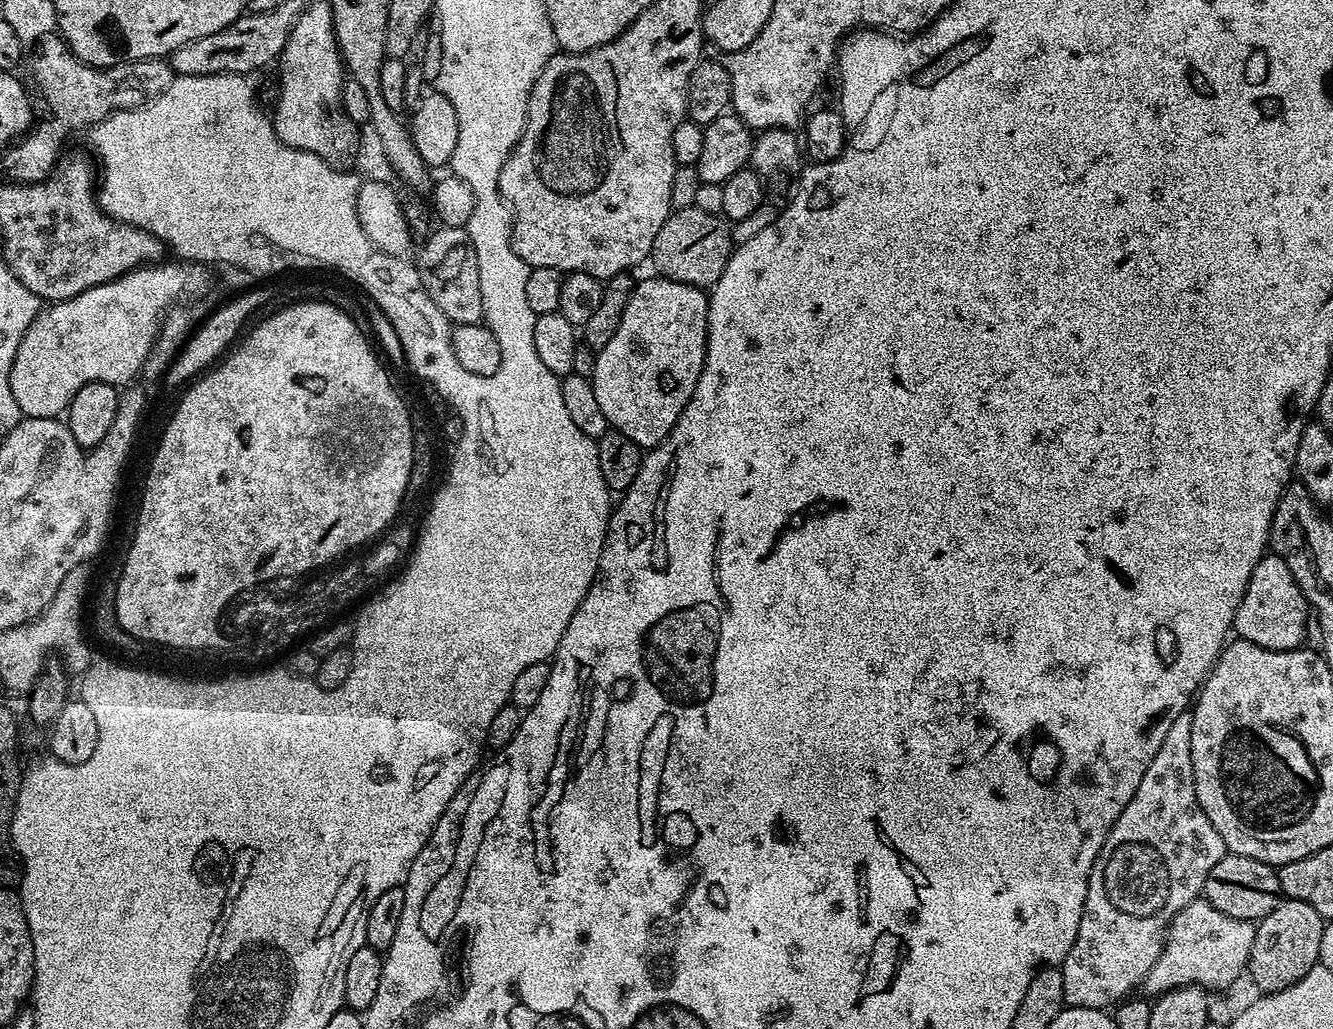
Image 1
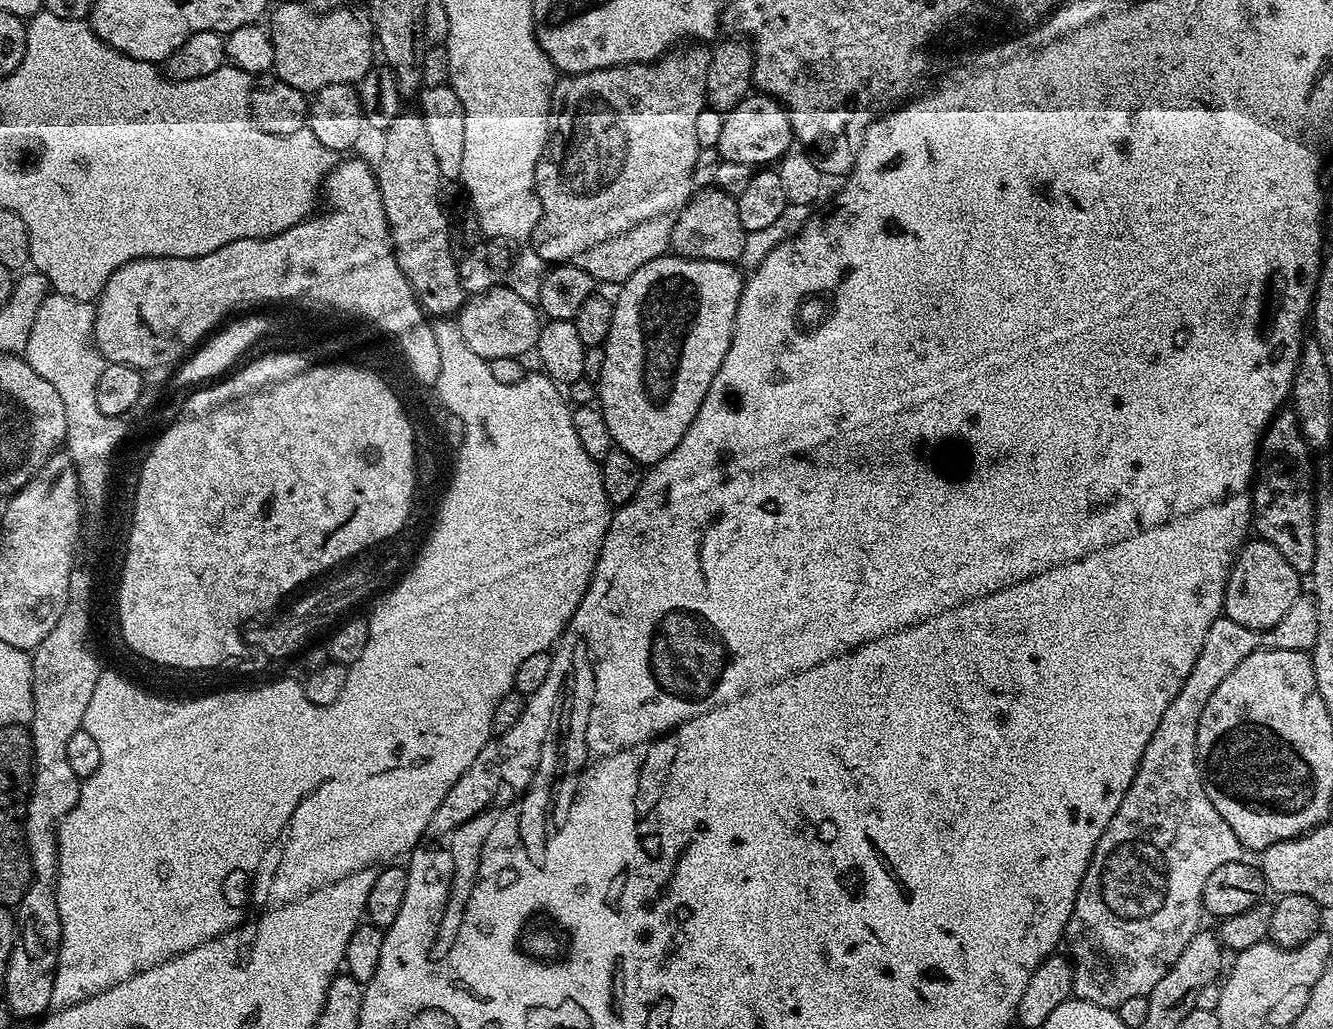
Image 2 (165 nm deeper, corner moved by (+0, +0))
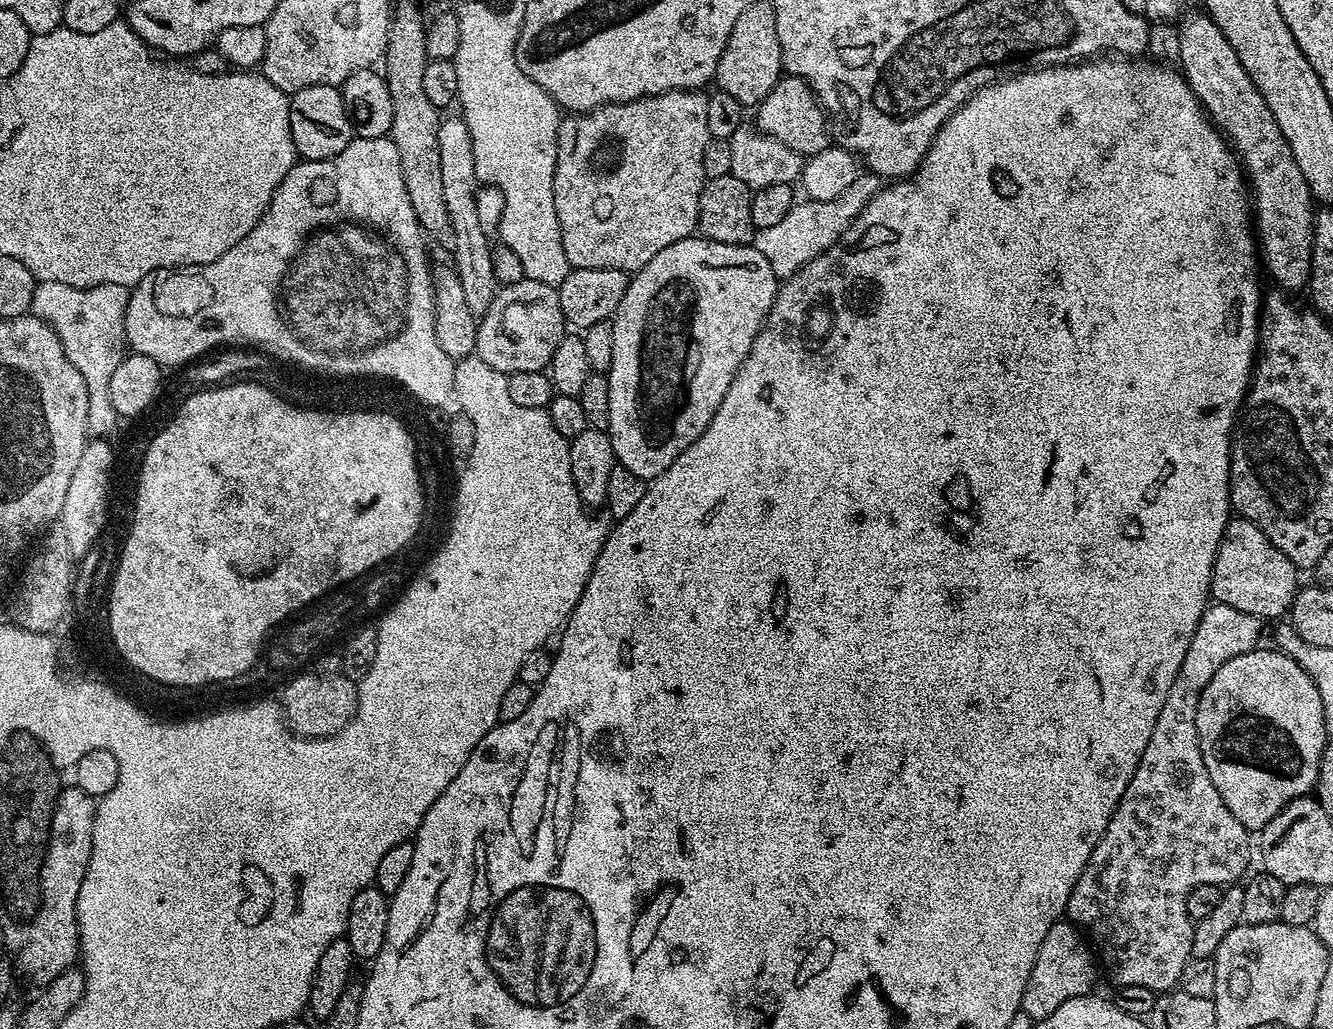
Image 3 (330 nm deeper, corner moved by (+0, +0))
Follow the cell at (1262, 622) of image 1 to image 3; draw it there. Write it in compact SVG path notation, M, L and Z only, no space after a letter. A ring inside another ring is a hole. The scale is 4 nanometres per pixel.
M1232 518L1224 528L1224 537L1214 562L1211 599L1217 604L1234 606L1234 610L1242 610L1245 614L1254 614L1259 620L1272 622L1291 609L1292 599L1298 591L1296 575L1296 565L1290 562L1290 558L1286 558L1286 554L1282 554L1282 550L1278 550L1278 546L1274 546L1274 542L1270 542L1270 538L1266 538L1266 534L1262 534L1262 530L1258 530L1258 526L1254 526L1254 522Z

